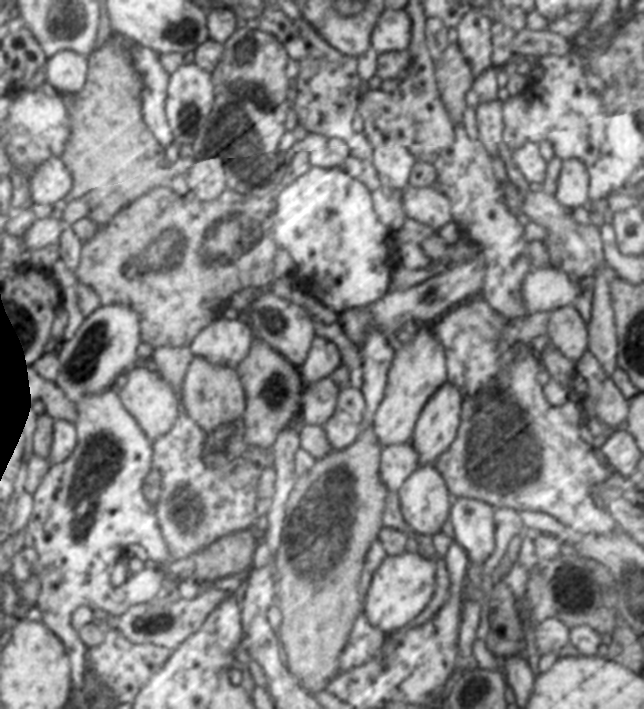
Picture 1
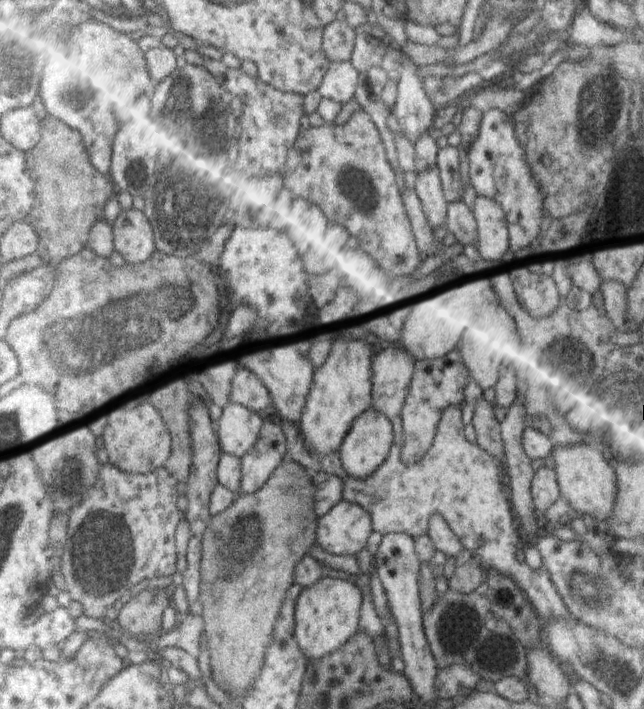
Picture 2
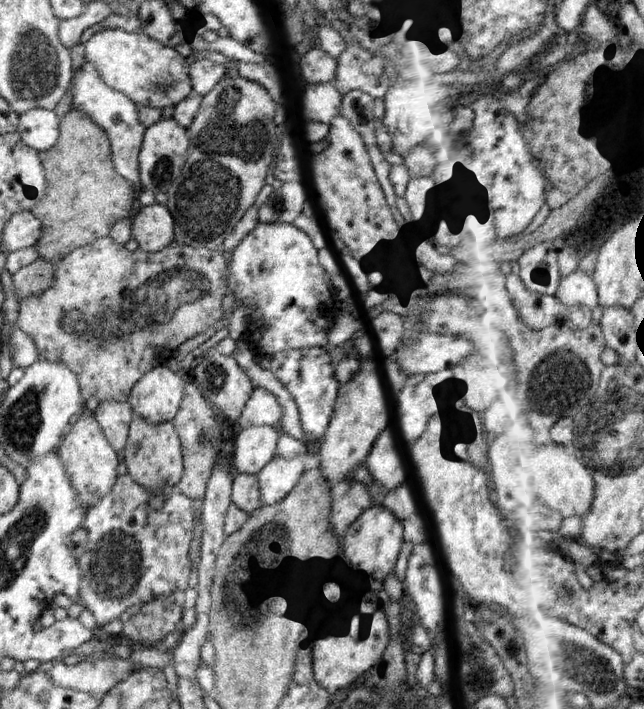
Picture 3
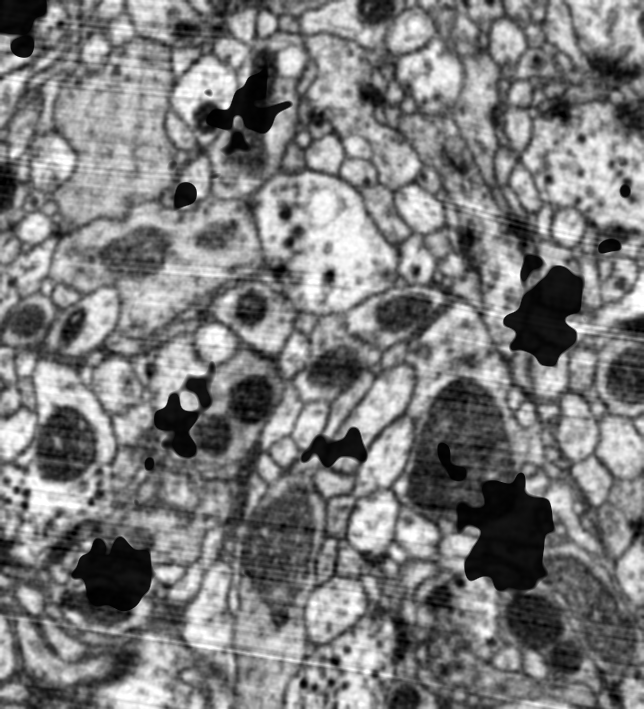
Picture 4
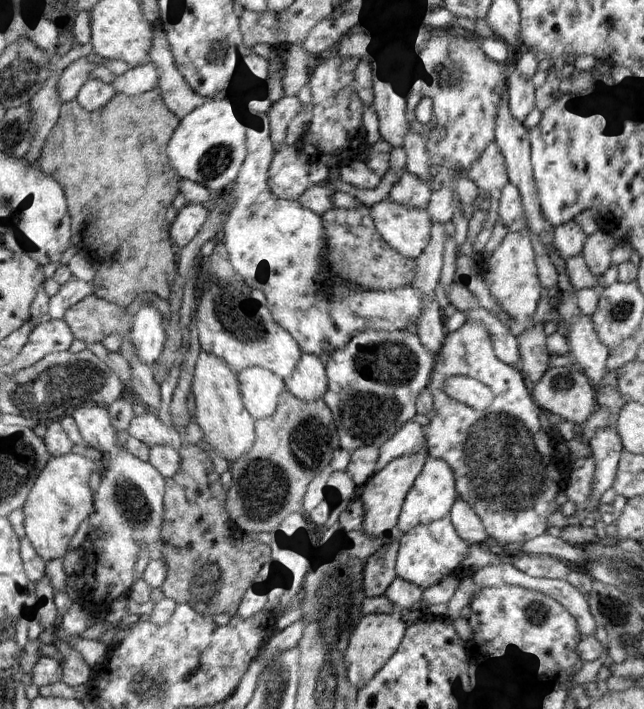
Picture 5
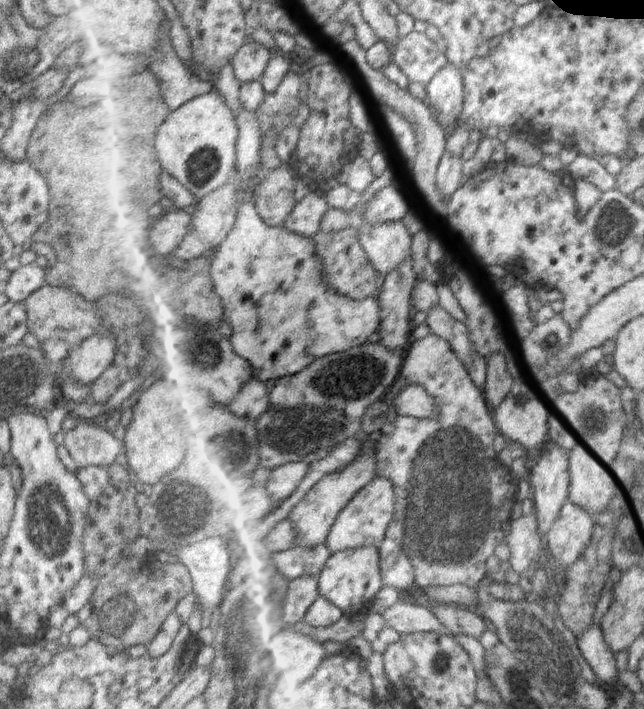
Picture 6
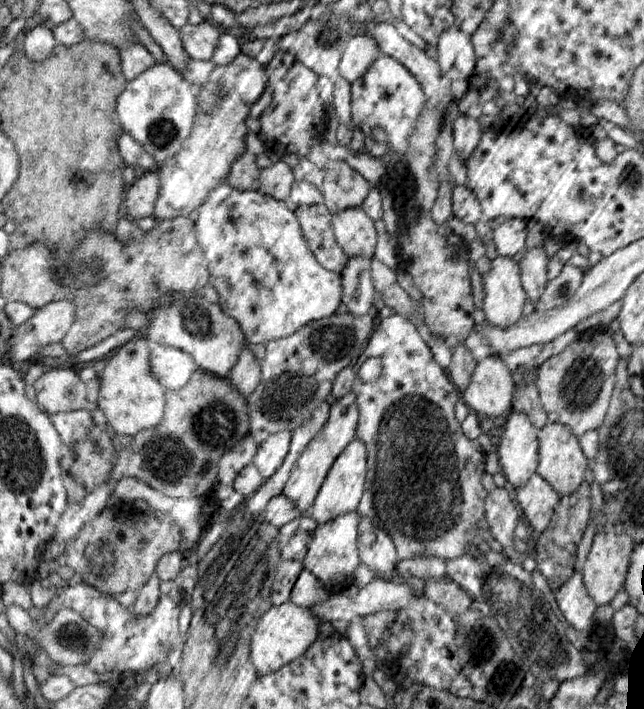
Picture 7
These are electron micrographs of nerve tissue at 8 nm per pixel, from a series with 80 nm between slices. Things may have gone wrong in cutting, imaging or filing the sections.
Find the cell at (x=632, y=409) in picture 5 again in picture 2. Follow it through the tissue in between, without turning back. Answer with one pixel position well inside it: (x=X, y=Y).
(x=587, y=481)

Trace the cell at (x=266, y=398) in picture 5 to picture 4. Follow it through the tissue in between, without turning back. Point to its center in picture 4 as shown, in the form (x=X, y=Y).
(x=216, y=345)

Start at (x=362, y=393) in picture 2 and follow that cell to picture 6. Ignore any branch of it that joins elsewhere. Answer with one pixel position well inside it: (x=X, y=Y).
(x=317, y=511)

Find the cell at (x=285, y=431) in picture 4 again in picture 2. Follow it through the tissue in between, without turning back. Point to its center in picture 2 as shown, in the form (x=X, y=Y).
(x=238, y=431)

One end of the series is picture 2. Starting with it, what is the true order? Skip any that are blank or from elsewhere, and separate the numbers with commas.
2, 3, 1, 4, 7, 6, 5

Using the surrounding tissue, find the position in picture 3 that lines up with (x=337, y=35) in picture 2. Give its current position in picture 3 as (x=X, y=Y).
(x=315, y=65)

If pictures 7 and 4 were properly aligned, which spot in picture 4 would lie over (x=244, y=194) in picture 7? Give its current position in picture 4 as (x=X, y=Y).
(x=296, y=172)

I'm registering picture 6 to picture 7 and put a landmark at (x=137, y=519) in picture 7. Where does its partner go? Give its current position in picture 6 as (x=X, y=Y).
(x=151, y=573)

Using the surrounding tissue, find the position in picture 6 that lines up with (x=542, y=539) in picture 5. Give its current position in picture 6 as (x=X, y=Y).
(x=466, y=587)

